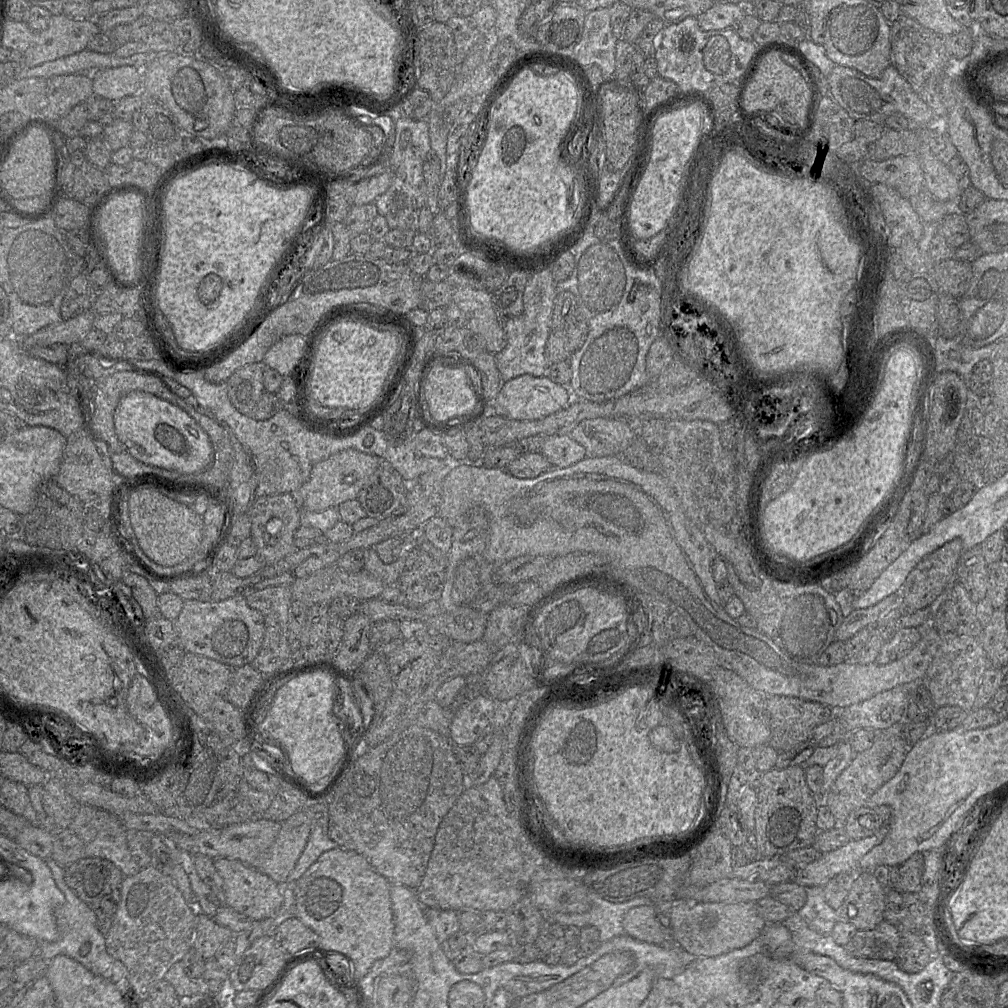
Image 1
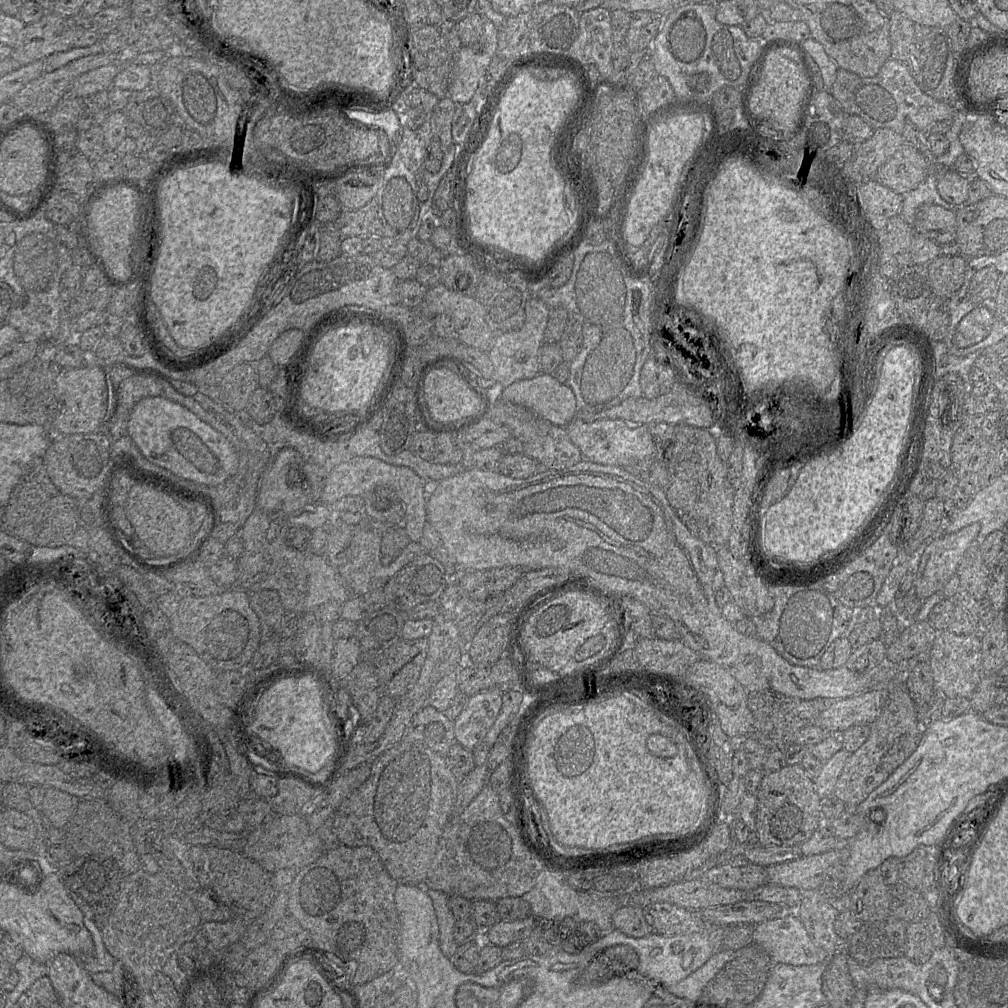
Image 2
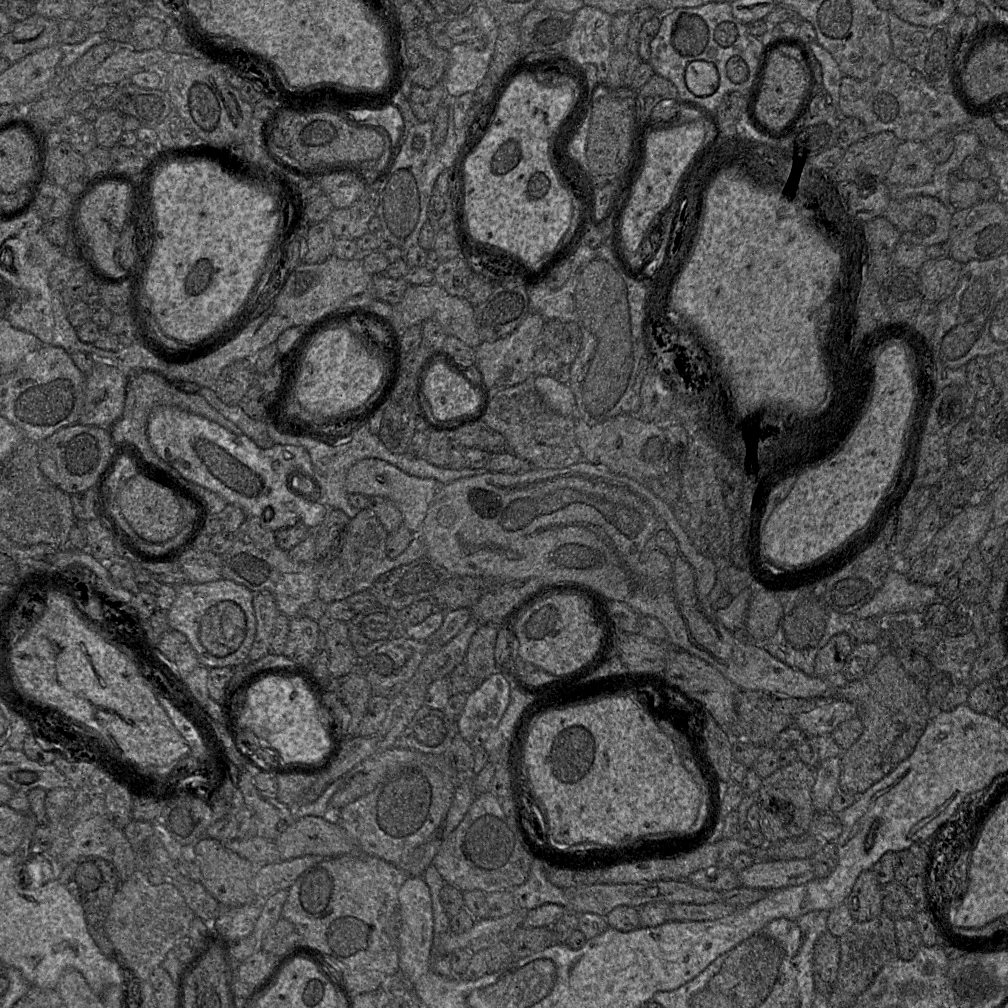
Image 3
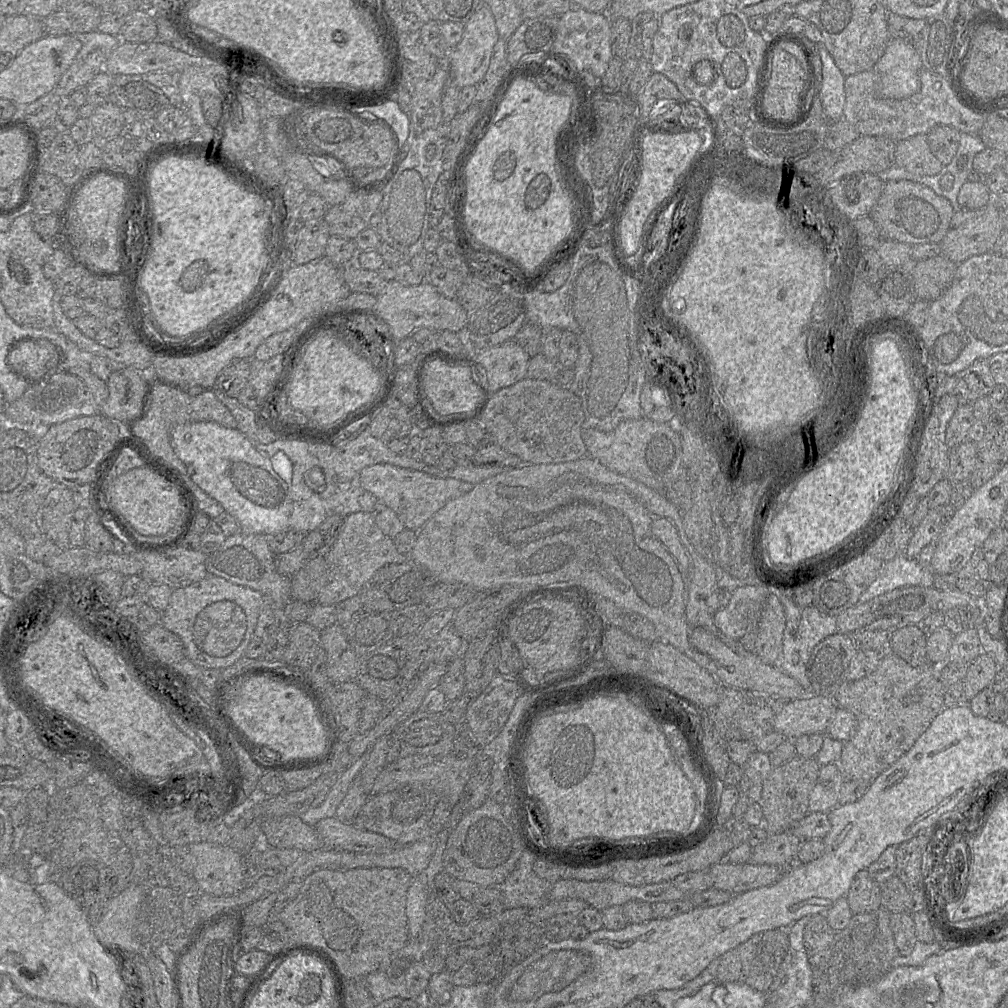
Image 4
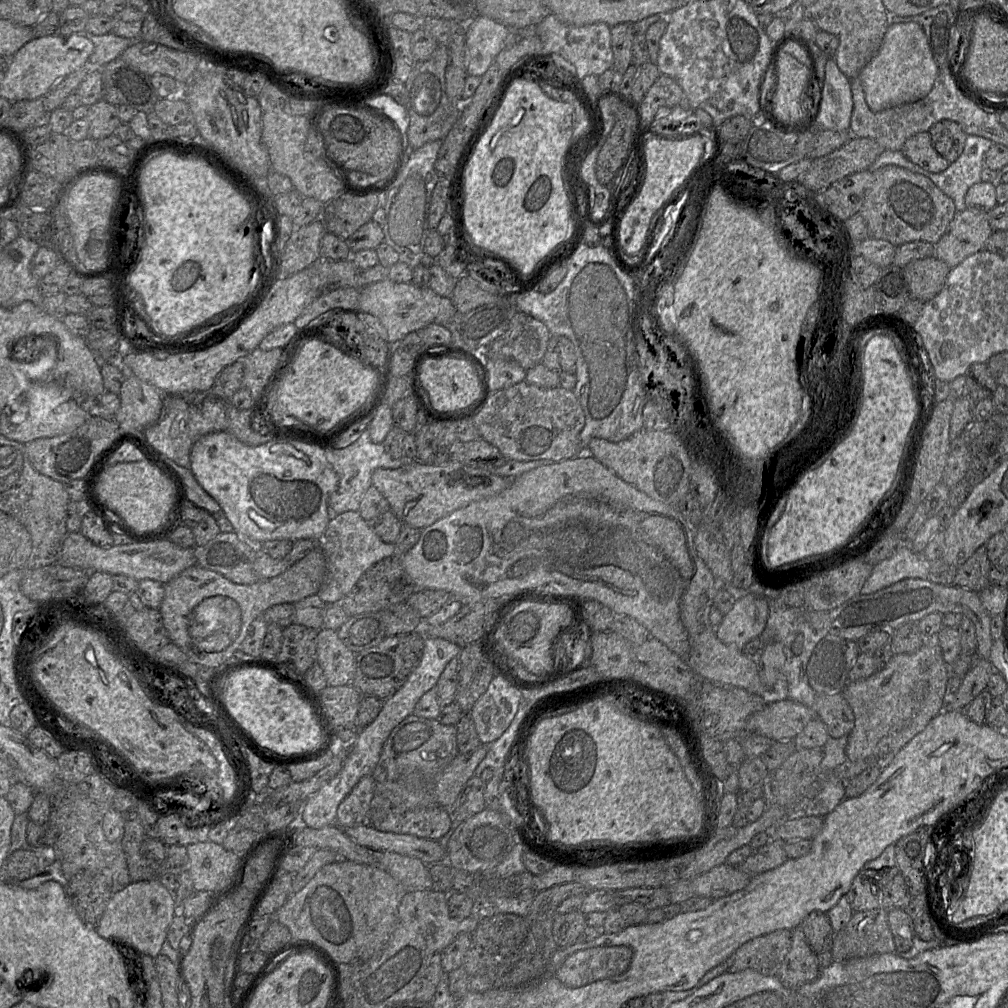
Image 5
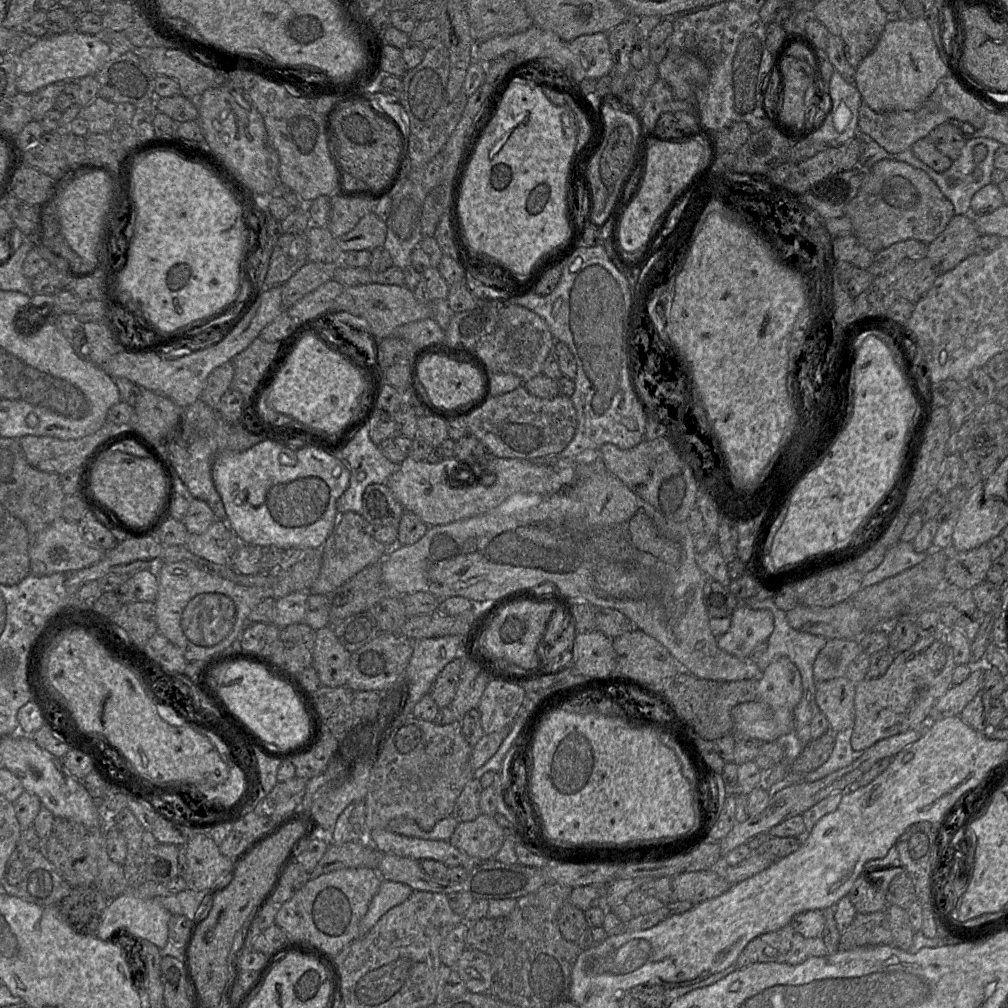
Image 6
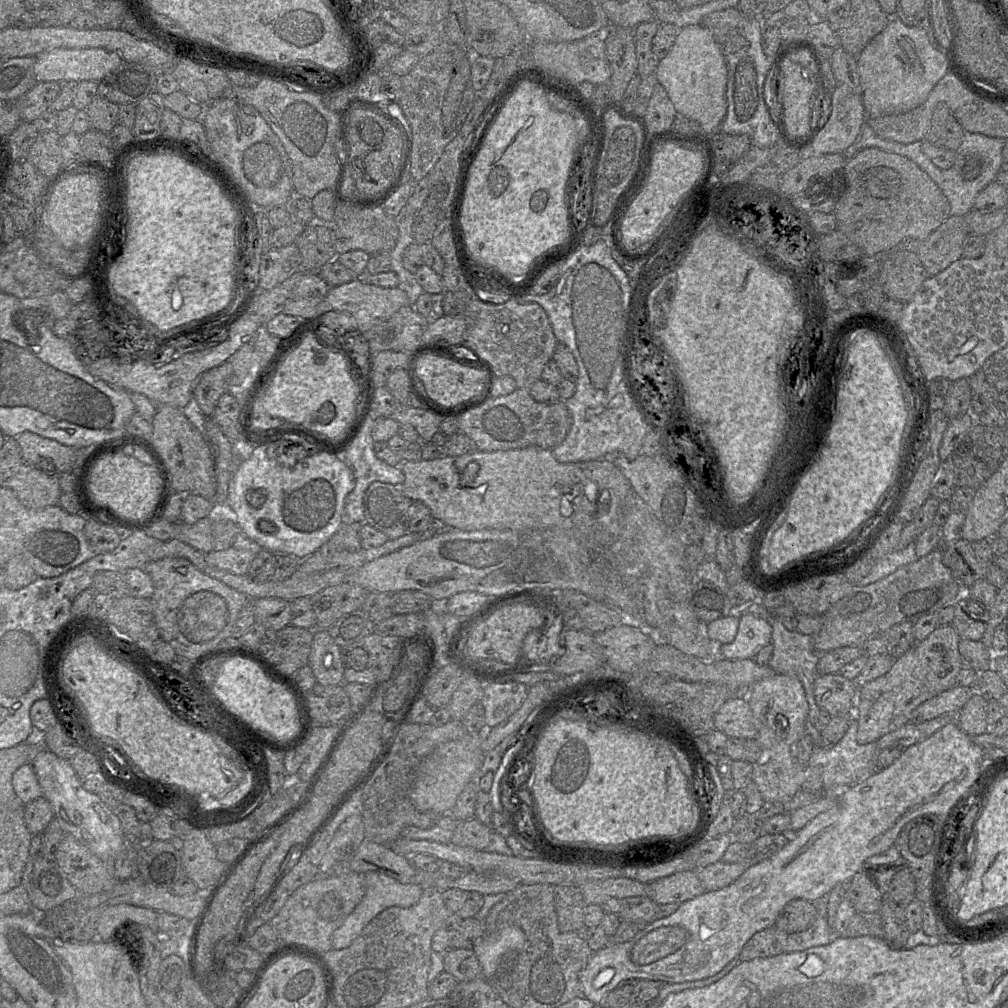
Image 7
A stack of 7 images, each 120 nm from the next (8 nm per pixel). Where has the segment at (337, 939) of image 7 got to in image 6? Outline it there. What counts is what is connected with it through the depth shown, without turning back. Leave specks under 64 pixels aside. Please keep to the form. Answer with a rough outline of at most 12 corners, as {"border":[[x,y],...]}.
{"border":[[382,880],[360,921],[364,937],[388,910],[407,900],[407,884]]}

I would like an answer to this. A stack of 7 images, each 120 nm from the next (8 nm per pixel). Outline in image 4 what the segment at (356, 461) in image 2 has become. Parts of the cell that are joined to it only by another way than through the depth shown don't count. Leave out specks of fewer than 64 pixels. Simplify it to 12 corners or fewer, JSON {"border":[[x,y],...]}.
{"border":[[388,463],[363,468],[362,489],[419,531],[475,485]]}

